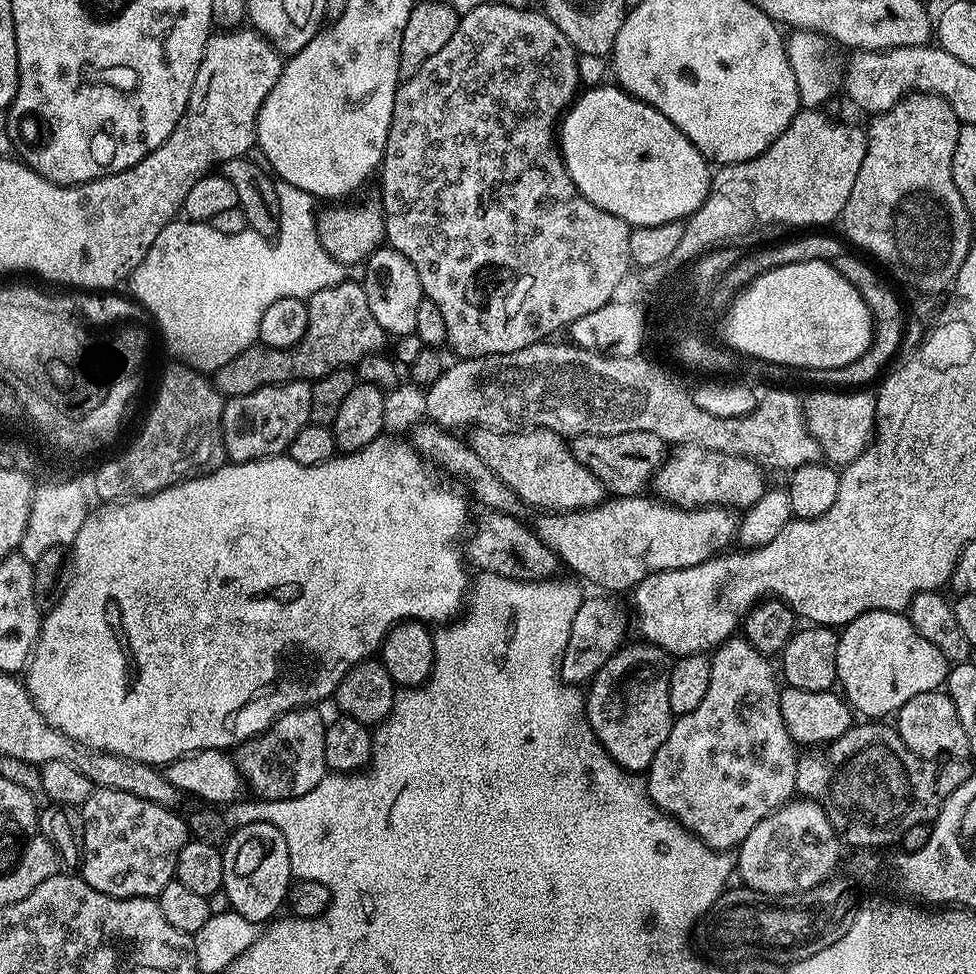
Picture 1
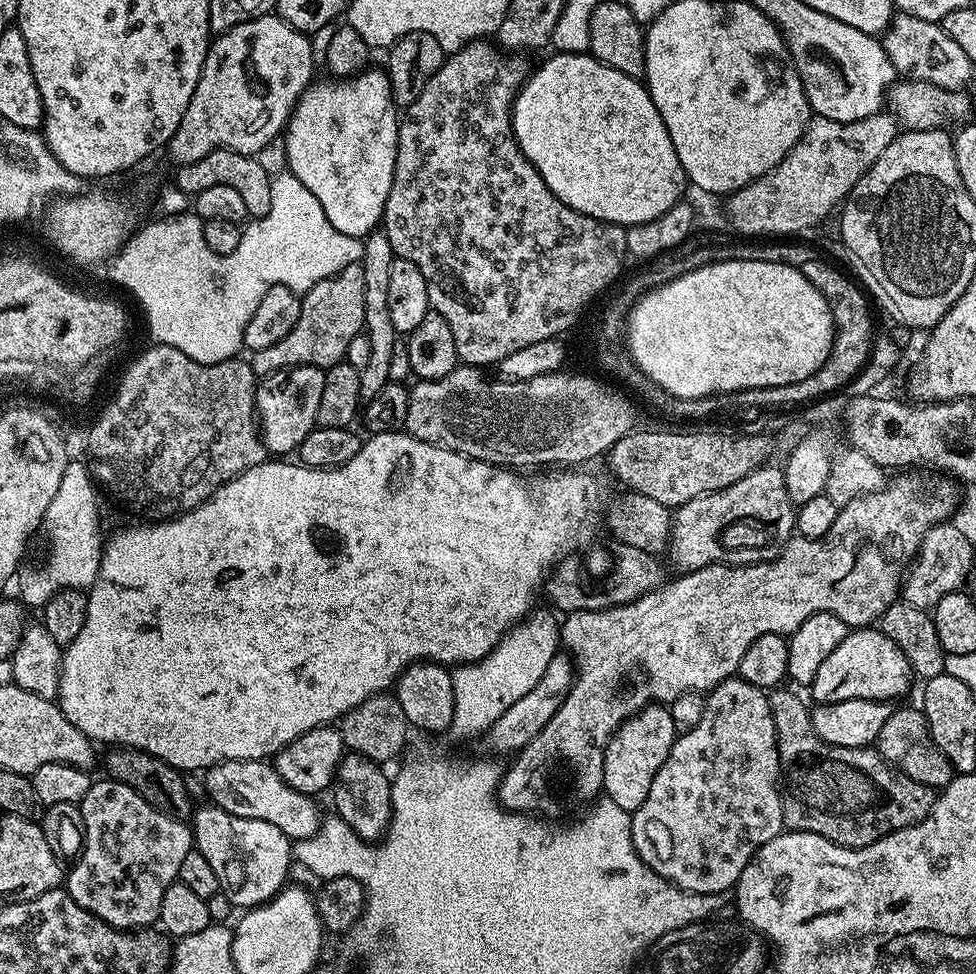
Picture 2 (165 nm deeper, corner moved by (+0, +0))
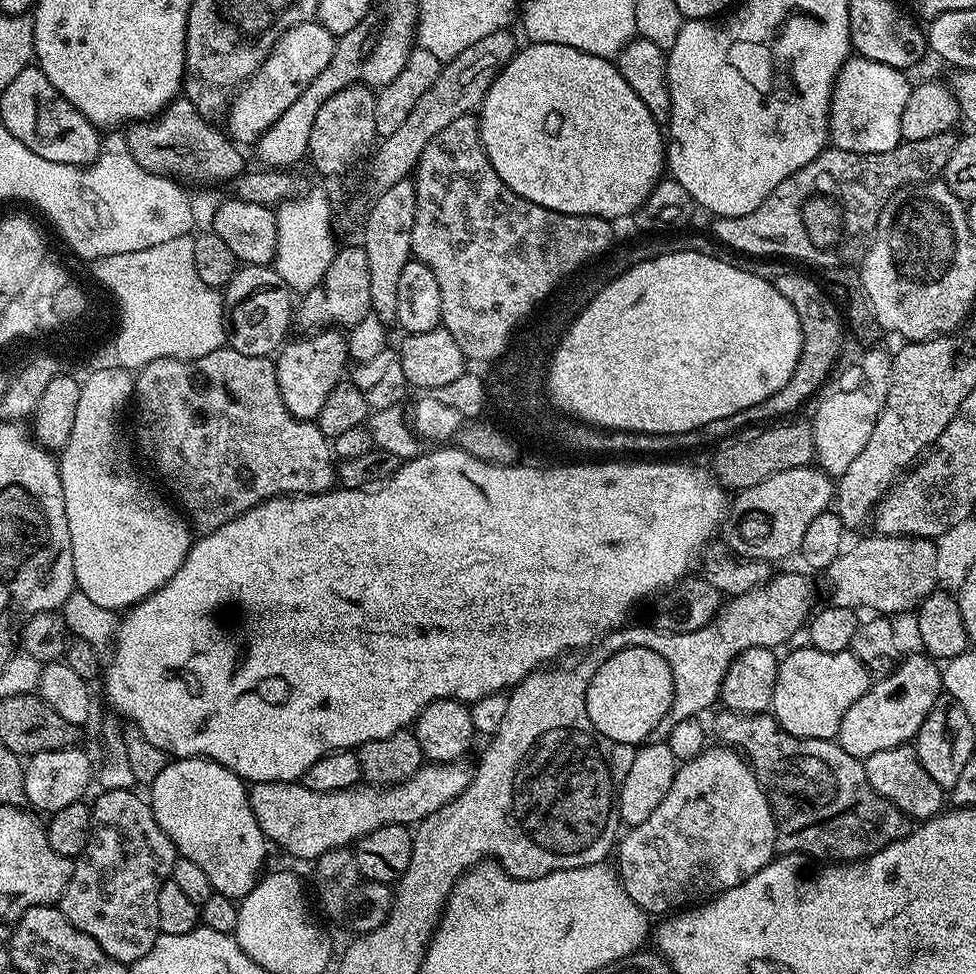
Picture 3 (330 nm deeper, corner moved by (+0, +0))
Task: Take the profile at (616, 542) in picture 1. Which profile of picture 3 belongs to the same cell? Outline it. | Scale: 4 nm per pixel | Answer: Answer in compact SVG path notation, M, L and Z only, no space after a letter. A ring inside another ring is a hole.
M816 466L782 470L778 474L770 474L770 478L758 482L758 486L742 488L735 493L722 536L728 547L742 558L777 562L776 560L790 555L791 552L799 553L803 534L809 528L810 522L823 512L829 511L833 504L834 480L827 472Z

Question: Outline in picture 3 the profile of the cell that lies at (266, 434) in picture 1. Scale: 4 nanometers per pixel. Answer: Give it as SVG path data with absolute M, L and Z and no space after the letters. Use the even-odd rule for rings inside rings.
M316 330L300 339L304 340L294 341L295 339L293 339L291 342L285 343L275 357L278 390L282 394L282 402L286 402L286 410L290 410L290 414L294 414L294 418L315 421L316 416L322 414L322 406L326 402L326 397L334 391L334 386L338 386L345 379L344 367L349 367L350 364L348 337L340 330Z

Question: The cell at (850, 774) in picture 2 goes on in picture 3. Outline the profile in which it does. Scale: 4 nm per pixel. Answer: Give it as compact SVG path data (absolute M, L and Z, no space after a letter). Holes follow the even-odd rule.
M720 710L716 716L716 736L721 745L735 746L742 753L745 760L752 765L752 772L758 778L758 782L768 794L768 802L772 806L772 811L776 817L776 846L781 853L799 854L809 858L815 858L820 862L851 862L854 860L862 860L866 856L873 856L878 850L882 850L886 846L890 846L896 840L906 838L912 831L913 821L902 810L898 810L898 806L894 806L886 798L882 798L870 786L870 782L866 778L866 770L863 763L855 760L850 754L846 754L846 750L840 748L839 743L835 739L831 740L815 740L814 738L798 738L794 734L790 734L786 730L780 728L775 716L768 712L753 712L751 714L741 714L739 712L729 712Z

